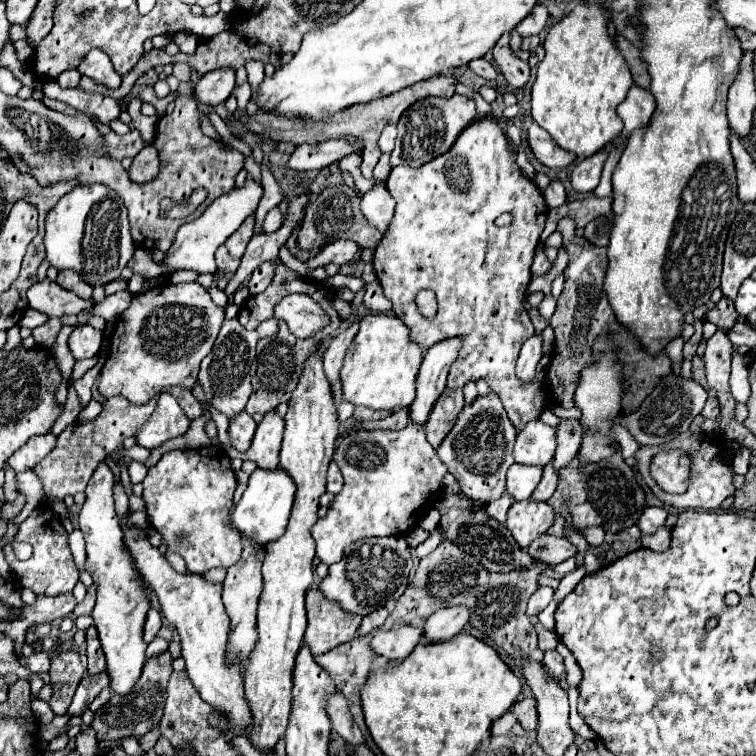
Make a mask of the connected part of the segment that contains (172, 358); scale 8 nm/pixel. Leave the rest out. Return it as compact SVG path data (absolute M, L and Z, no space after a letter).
M180 283L180 285L158 285L148 289L146 293L132 299L130 307L116 319L116 327L112 333L110 355L100 371L98 391L104 397L122 395L130 403L148 403L154 395L160 395L164 387L180 385L184 389L194 389L198 383L200 361L212 351L212 345L218 337L218 331L224 323L224 307L214 305L208 289L198 283Z

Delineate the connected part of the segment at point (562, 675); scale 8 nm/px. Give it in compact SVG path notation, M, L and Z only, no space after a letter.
M546 651L544 653L544 665L550 671L550 675L554 679L558 679L558 683L566 683L566 669L564 669L564 659L558 651Z

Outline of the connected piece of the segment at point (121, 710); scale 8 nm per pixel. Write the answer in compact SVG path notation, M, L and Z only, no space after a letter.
M164 651L156 657L150 657L144 665L142 677L138 679L134 693L128 697L120 697L120 695L112 695L112 699L100 707L98 711L94 711L94 721L92 721L92 729L96 731L98 741L116 741L116 739L124 739L130 735L144 735L150 729L154 729L162 717L162 709L164 709L164 701L166 701L166 685L168 685L168 677L172 671L172 655L170 651Z

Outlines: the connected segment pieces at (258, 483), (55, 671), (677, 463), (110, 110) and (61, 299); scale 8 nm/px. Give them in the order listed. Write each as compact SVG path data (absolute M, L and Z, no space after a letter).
M258 467L250 475L248 489L244 491L236 509L232 511L232 523L248 537L252 537L256 543L266 545L284 533L284 527L290 519L294 495L296 495L296 483L282 467L278 467L276 471L264 471Z
M62 651L52 657L50 665L50 679L52 679L52 699L50 707L56 715L66 715L66 709L72 701L72 695L84 677L84 667L80 663L80 655L76 651Z
M682 449L660 451L652 459L650 475L666 493L684 493L690 483L692 457Z
M46 81L44 95L52 97L52 99L60 99L80 113L94 115L98 119L98 123L102 123L102 125L110 125L120 115L120 107L118 107L116 99L96 95L96 93L86 93L82 89L62 89L58 83Z
M44 279L38 281L36 285L32 285L26 291L26 299L28 305L32 309L38 309L42 313L46 313L48 317L62 317L62 315L76 315L78 311L92 307L94 301L84 301L78 295L74 295L72 291L62 289L58 283Z

